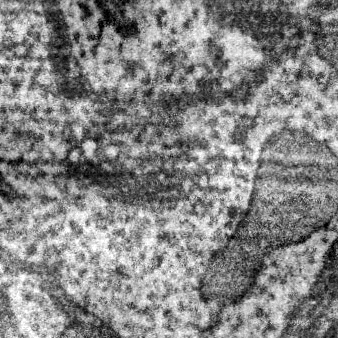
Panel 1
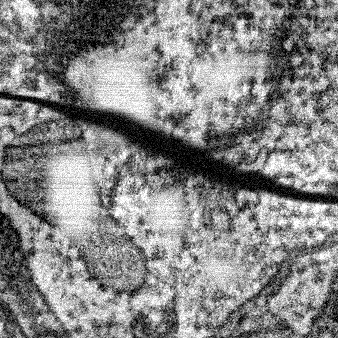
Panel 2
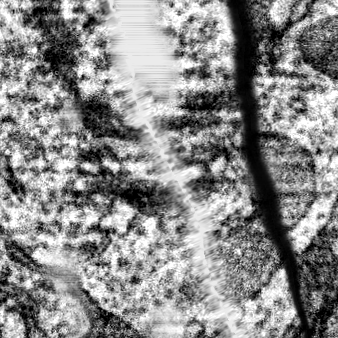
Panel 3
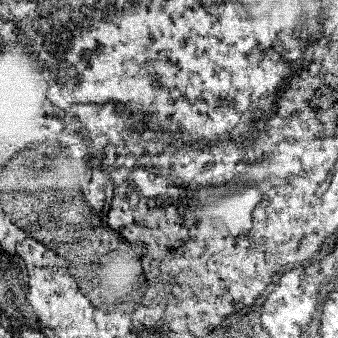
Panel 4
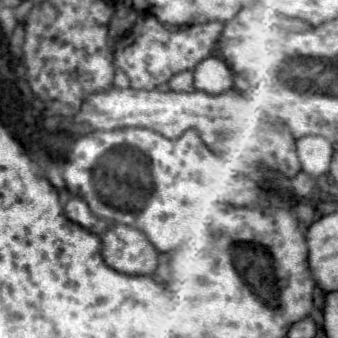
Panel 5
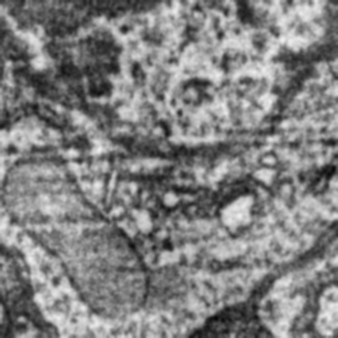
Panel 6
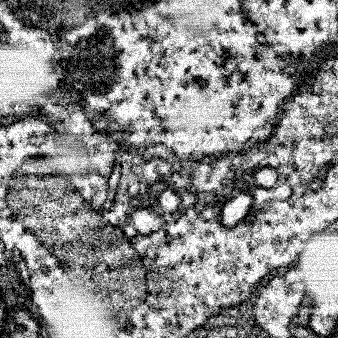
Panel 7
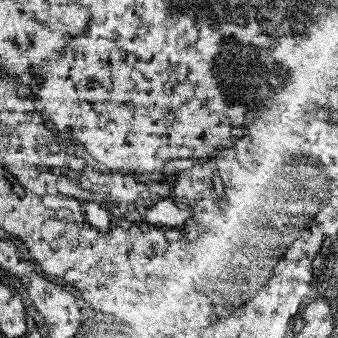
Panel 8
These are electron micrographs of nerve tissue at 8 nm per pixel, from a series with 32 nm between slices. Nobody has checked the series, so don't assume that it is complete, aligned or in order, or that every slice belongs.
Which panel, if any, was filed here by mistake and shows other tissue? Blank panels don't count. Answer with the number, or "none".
5

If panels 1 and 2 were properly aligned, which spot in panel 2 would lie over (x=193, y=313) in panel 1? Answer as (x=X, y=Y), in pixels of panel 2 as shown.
(x=149, y=298)

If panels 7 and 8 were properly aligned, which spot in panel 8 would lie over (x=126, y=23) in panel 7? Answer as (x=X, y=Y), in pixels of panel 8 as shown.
(x=206, y=31)

